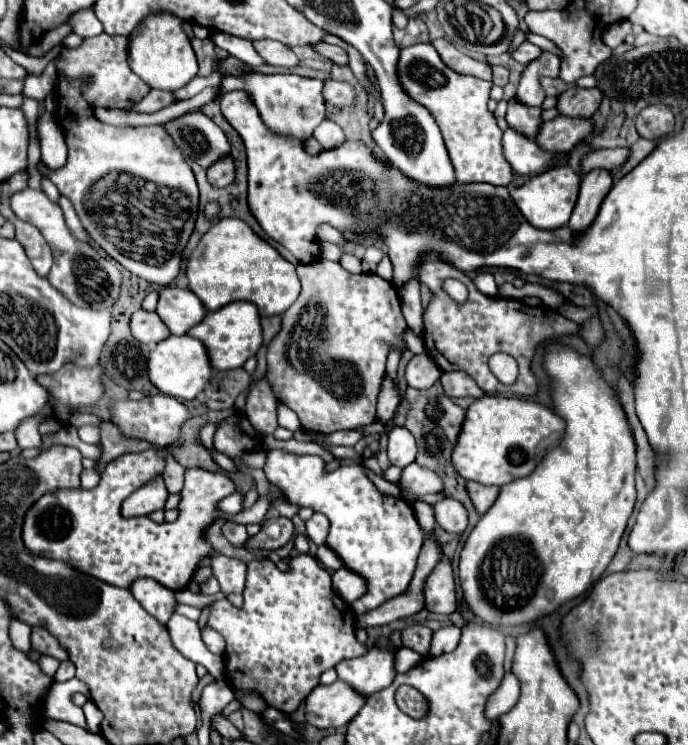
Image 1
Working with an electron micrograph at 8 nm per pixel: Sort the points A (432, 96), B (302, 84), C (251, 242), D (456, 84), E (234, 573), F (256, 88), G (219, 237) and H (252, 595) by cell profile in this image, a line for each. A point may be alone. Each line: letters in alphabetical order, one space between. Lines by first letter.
A D
B F
C G
E
H

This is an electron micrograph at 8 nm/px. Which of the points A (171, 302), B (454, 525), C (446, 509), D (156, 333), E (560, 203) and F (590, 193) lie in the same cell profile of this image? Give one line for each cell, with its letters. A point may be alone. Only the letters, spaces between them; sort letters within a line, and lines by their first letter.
A
B C
D
E
F

